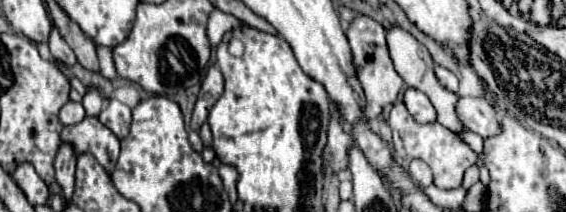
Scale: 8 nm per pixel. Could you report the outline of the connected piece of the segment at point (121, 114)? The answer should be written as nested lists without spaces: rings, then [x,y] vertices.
[[[108,99],[104,109],[100,111],[98,119],[118,137],[126,137],[126,133],[130,131],[130,107],[126,107],[124,103],[116,101],[116,99]]]

